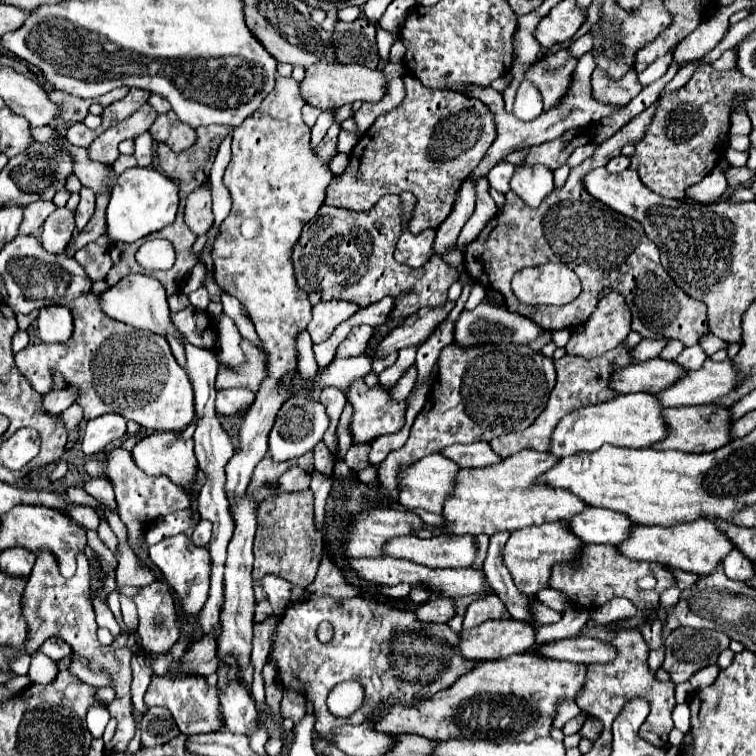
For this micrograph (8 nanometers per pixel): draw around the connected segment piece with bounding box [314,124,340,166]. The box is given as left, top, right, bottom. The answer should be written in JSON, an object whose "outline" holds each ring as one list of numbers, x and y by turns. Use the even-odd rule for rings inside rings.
{"outline":[[338,124,330,126,330,128,328,128,328,132,326,132,326,136,324,136,324,138,322,138,322,142,318,144,318,148,314,150,314,152,322,158,322,162,324,162,326,166,330,164,332,156,336,156,336,154,338,154,338,148,336,148,338,134,340,134,340,126,338,126]]}

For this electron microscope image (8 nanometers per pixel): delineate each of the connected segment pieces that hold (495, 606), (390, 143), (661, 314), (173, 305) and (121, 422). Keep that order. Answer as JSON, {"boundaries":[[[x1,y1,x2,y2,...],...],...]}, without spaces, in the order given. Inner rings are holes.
{"boundaries":[[[488,594,486,598,480,598,468,606,466,616,464,616,464,628,480,626,480,622,486,622,486,620,508,620,508,618,511,616,506,606,500,602,500,598,496,598,496,594]],[[404,76,404,90,406,96,402,104,388,114,382,114,370,130,358,140,350,154,350,164,342,176,334,176,332,182,326,188,326,204,336,208,346,208,354,212,370,212,370,208,386,194,400,194,404,190,410,190,418,198,416,214,410,222,410,230,414,234,436,228,446,218,446,214,452,210,452,202,456,198,456,190,460,190,460,182,468,176,468,170,484,158,488,146,492,146,496,138,494,118,484,106,484,102,464,96,464,94,452,94,448,90,432,90,422,86,418,78]],[[650,106,612,138,602,142,588,160,570,170,570,176,562,188,554,186,554,190,536,210,524,206,514,192,508,192,504,212,496,214,480,232,480,236,466,248,466,272,480,286,500,292,510,312,534,320,542,330,554,332,586,324,608,282,612,292,618,292,626,298,626,304,632,312,632,330,642,338,680,340,684,346,698,344,700,338,708,334,706,304,702,300,690,298,676,286,670,274,666,274,666,270,660,266,660,254,656,246,648,242,644,228,636,220,608,210,606,204,598,202,586,192,582,182,590,170,606,166,612,156,618,156,624,144,638,142,644,136,654,110,656,108],[546,262,568,264,568,268,574,270,582,282,582,294,566,306,524,306,516,300,510,288,512,276,516,270]],[[176,292,168,297,168,304,172,312,177,312,190,305,190,302,185,294,182,292]],[[109,413,88,420,82,438,82,452,86,456,98,454,112,440,120,440,126,434,126,420,120,414]]]}

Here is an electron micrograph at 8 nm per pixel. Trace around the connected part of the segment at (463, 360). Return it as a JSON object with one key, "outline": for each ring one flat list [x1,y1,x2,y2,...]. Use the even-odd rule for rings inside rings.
{"outline":[[488,342,488,344,470,346,470,348,450,344,442,350,438,358,438,368,440,368,438,376,428,392,422,412,414,420,408,442,400,450,392,450,386,456,386,460,378,466,378,478,382,482,382,488,378,490,380,500,386,500,386,494,398,500,396,470,400,470,400,466,408,466,408,462,414,462,416,458,424,458,428,454,440,452,440,448,450,444,472,444,478,440,488,442,506,432,504,424,518,424,518,430,530,426,536,420,536,416,544,410,548,394,552,392,556,384,556,370,550,358,546,358,542,352,534,352,530,346,516,346,506,342,500,342,500,344]]}

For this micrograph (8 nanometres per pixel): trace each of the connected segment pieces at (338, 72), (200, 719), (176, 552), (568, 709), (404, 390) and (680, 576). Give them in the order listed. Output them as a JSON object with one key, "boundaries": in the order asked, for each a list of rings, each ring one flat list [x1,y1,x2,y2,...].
{"boundaries":[[[316,62,314,66,306,68,306,76,300,82,300,96,306,100,306,104,316,106,320,110,328,110,332,106,352,104,356,100,362,100,362,102,380,100,384,96,384,84,386,84,386,78,382,70,368,70,366,66,356,66,356,64,344,66,344,64]],[[178,616,184,624,182,624,182,638,176,642,176,646,170,650,172,654,174,654,174,662,172,662,172,666,170,666,170,670,164,674,164,678,162,676,152,676,152,682,150,682,150,690,146,692,146,696,144,696,144,702,146,702,146,706,148,708,152,708,152,706,164,706,164,708,168,708,170,712,172,712,172,716,174,716,174,722,176,722,176,726,180,728,180,732,182,734,198,734,198,732,218,732,220,728,222,728,222,722,220,722,220,704,218,704,218,698,216,698,216,688,210,688,208,684,206,684,206,680,204,678,200,678,200,676,186,676,186,674,182,674,182,676,176,676,174,674,174,668,176,668,176,664,178,664,178,660,184,656,184,652,190,648,190,640,188,640,188,636,190,636,190,632,194,630,194,624,192,624,192,620,188,620,188,618,184,618,184,616]],[[178,534,150,546,150,560,162,572,162,578,170,584,176,596,176,606,182,610,182,614,196,616,208,600,208,550,194,546,194,542,188,536]],[[564,706,560,712,558,712,558,716,556,716,556,720,554,720,554,726,556,728,562,728,570,718,574,718,574,716,578,716,580,714,580,710,576,708,576,706]],[[413,364,390,390,391,396,396,400,406,400,415,386,417,374,417,367]],[[668,568,670,572,672,572,672,576,674,576,674,580,676,580,676,586,680,588,680,590,686,590,686,588,690,588,692,584,696,584,696,580,698,580,698,576,696,574,692,574,692,572,684,572,684,570,672,570,672,568]]]}

